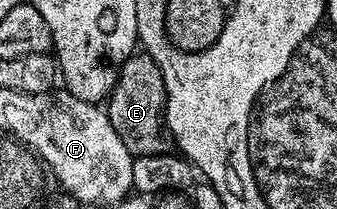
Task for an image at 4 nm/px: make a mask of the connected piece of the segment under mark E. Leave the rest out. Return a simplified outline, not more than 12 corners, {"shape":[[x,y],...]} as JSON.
{"shape":[[131,54],[104,109],[130,154],[171,153],[166,85]]}

